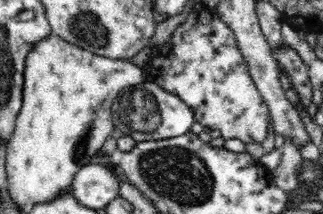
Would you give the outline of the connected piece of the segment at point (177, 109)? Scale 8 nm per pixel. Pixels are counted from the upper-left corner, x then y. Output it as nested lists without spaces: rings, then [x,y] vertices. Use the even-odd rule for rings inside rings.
[[[150,81],[123,89],[114,105],[112,117],[117,135],[130,135],[136,142],[169,139],[189,134],[191,125],[195,123],[193,110],[185,102]]]

